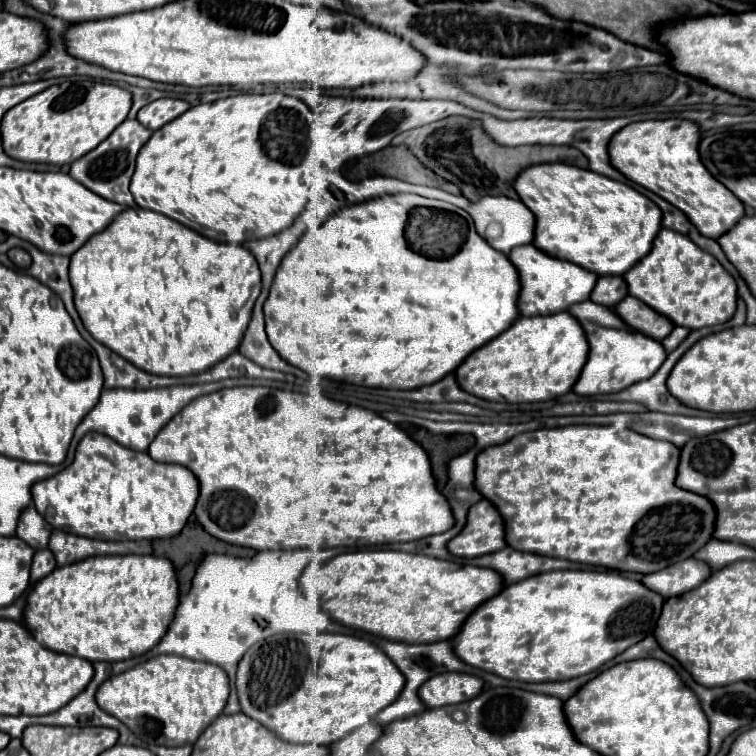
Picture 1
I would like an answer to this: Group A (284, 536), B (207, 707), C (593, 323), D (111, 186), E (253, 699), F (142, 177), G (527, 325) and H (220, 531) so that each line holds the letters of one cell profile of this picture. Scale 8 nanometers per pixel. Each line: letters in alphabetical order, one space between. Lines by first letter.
A H
B
C
D
E
F
G

